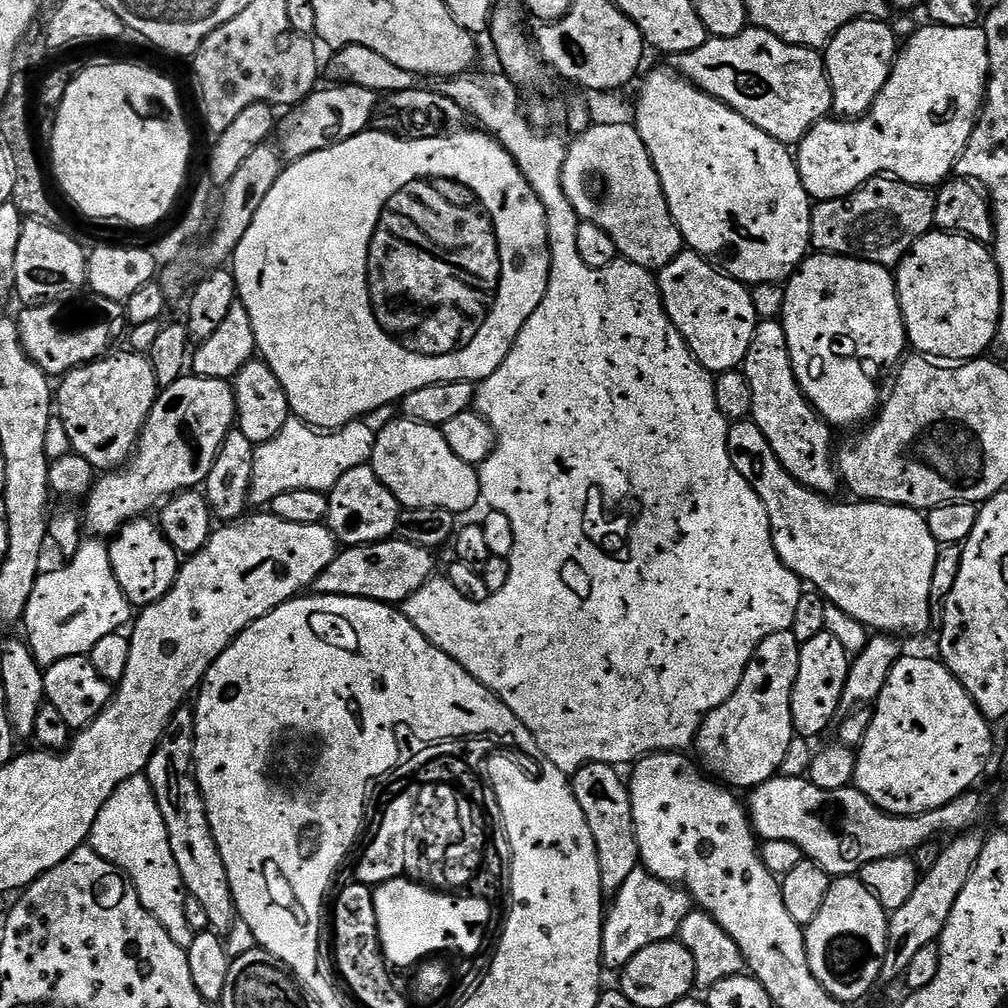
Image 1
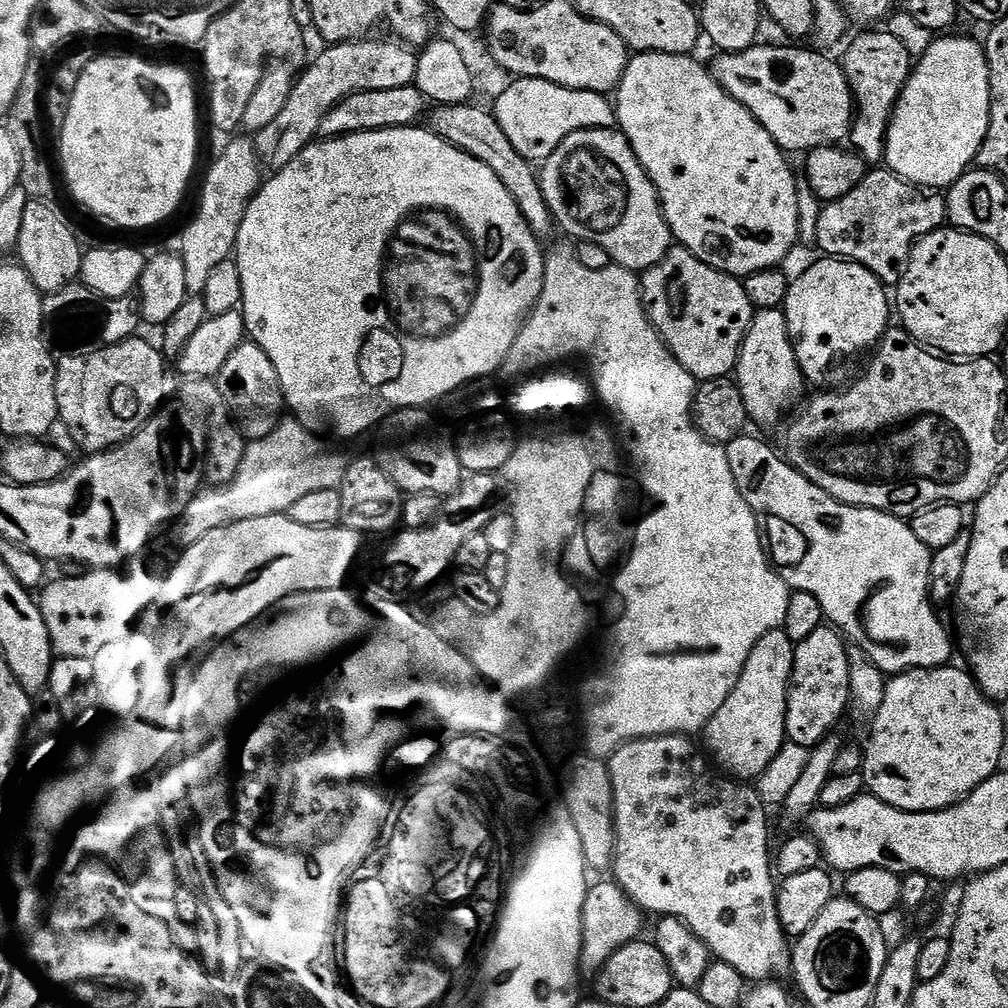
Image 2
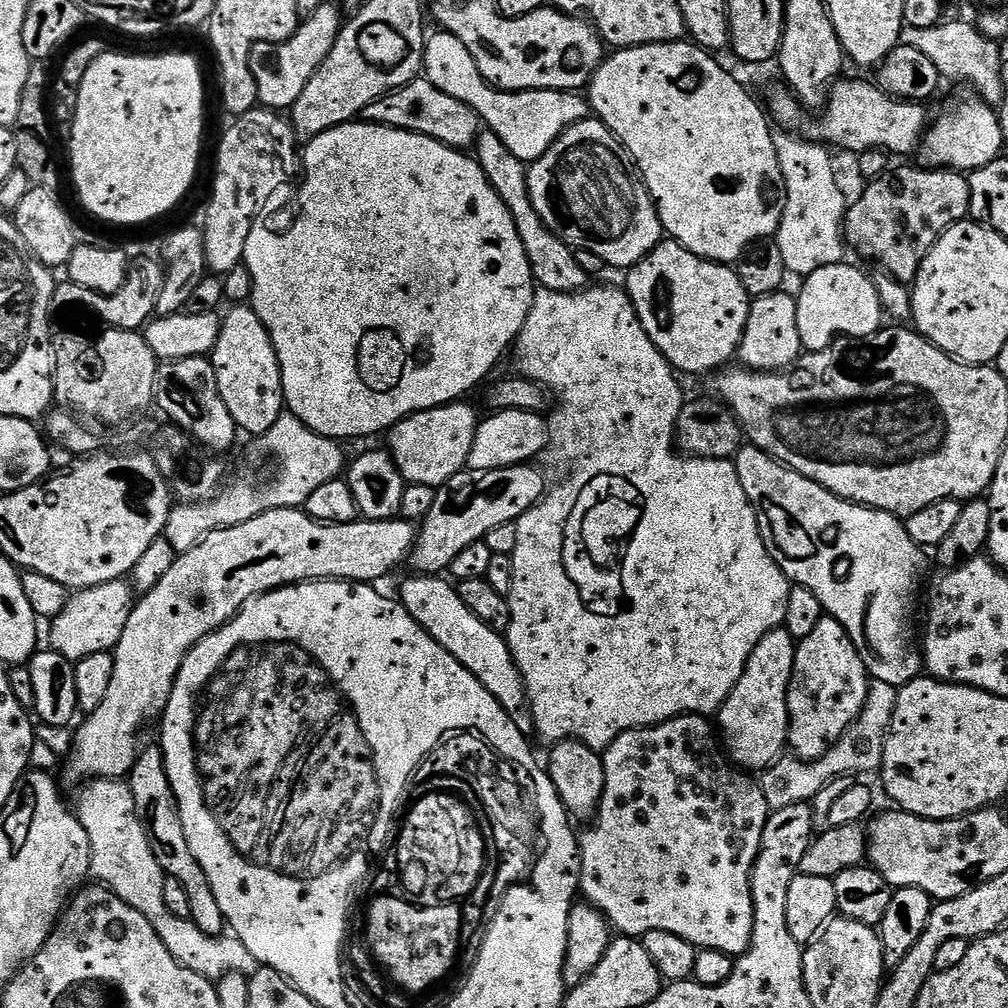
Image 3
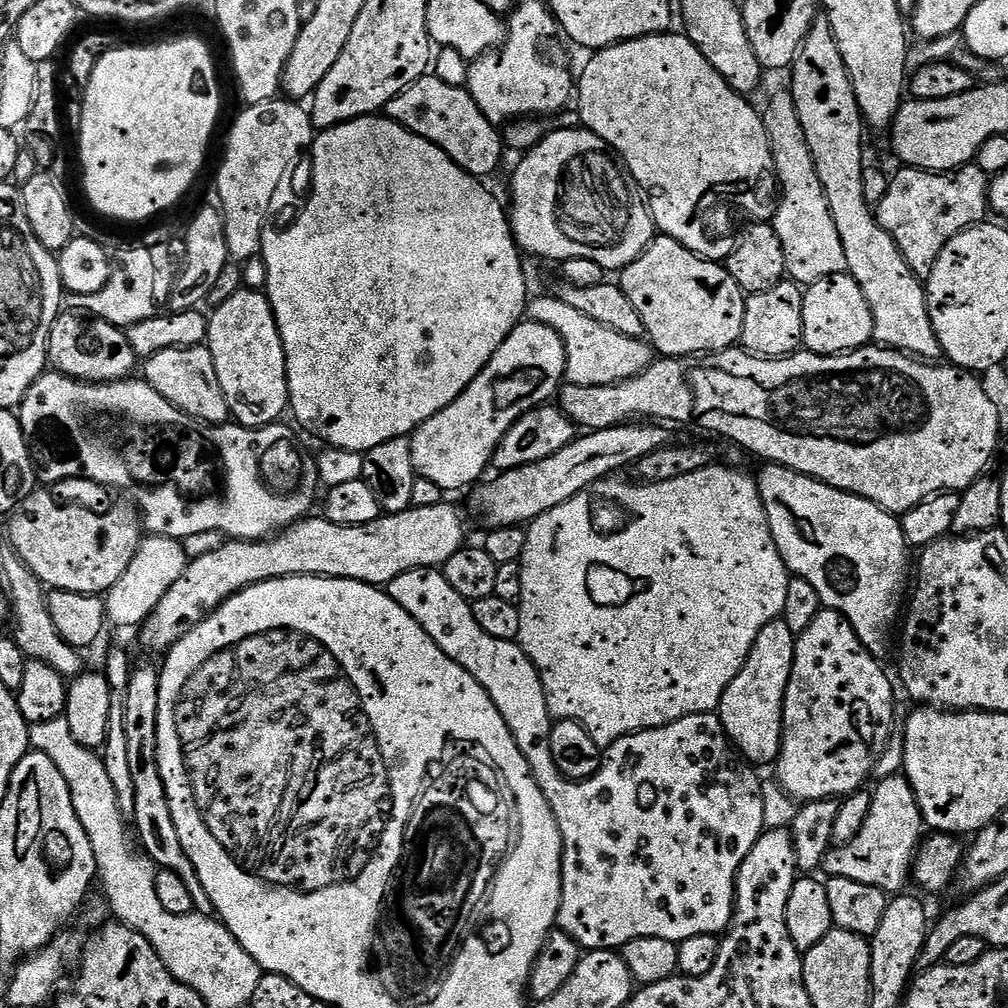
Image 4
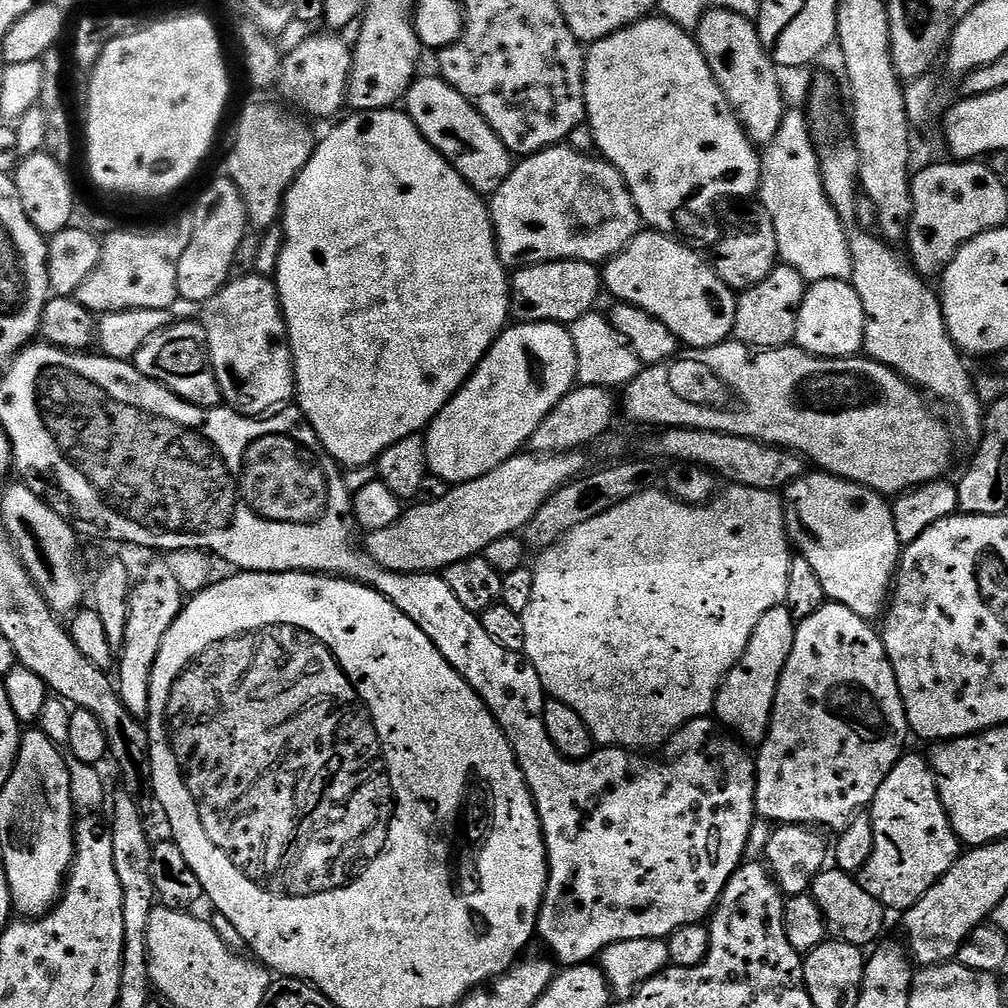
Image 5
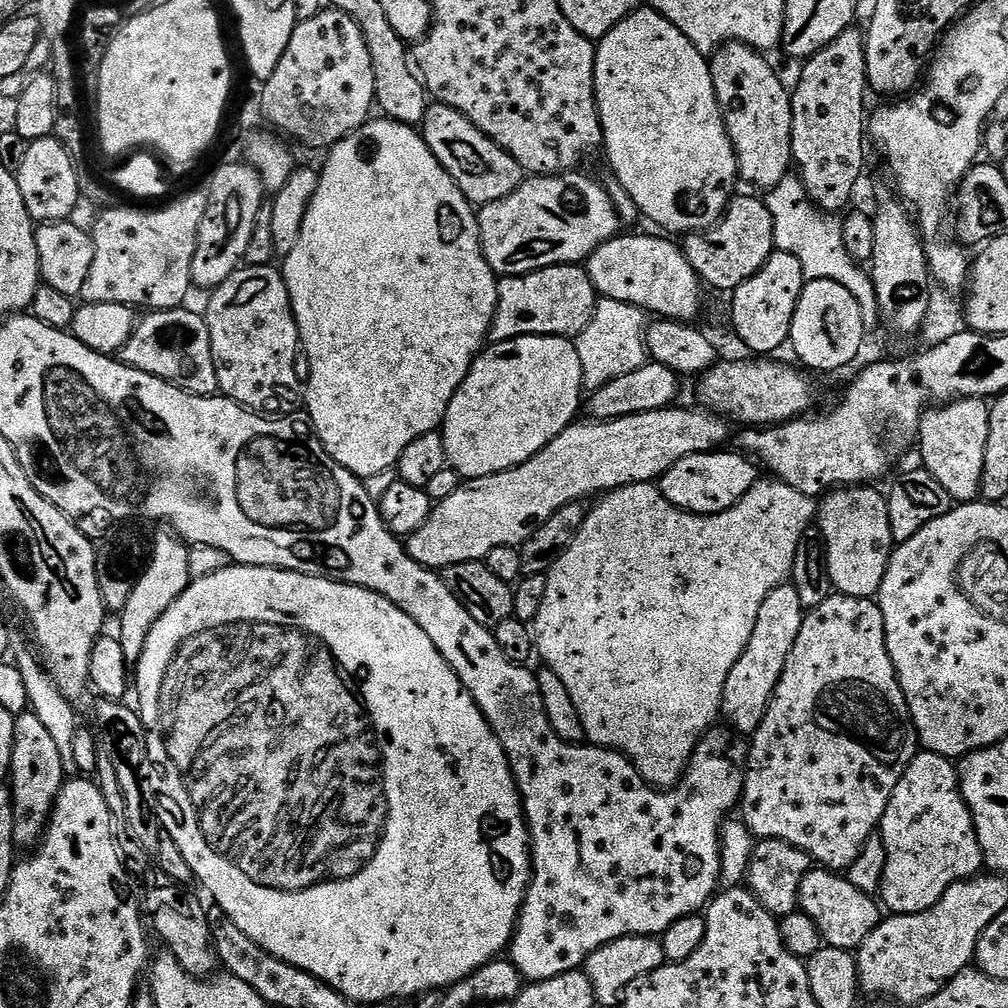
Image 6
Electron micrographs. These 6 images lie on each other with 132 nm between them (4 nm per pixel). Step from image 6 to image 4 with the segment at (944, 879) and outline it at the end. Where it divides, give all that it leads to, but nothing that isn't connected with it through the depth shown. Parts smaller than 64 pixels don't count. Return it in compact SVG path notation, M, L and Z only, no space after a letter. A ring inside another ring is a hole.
M897 774L880 780L877 785L872 792L872 809L862 830L848 844L833 847L823 862L822 872L828 878L854 878L854 882L866 882L886 893L896 894L912 876L912 866L926 825L907 776Z

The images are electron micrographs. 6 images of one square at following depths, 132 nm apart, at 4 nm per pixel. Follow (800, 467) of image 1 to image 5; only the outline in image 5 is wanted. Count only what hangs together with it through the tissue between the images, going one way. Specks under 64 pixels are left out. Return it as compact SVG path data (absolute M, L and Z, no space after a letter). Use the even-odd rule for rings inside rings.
M781 263L758 286L739 293L732 336L750 350L789 347L796 339L798 314L804 301L806 281L798 270Z

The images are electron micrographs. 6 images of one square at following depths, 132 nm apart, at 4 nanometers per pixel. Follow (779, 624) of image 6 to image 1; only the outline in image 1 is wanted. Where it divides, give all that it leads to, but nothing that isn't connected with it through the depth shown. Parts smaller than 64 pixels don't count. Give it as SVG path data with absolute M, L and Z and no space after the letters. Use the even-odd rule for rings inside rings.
M791 630L770 634L754 650L736 689L698 730L694 752L700 755L699 763L729 789L751 790L771 780L792 749L792 687L798 678L800 645Z

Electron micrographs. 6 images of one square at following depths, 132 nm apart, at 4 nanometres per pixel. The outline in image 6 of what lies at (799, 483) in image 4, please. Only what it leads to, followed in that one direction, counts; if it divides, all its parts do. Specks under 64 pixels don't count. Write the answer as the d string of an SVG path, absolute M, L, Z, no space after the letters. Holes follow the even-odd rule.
M872 486L838 488L823 497L818 504L818 532L828 552L828 573L833 589L839 595L867 600L875 597L882 586L882 578L888 569L888 560L894 551L894 541L888 517L888 502L883 491L875 492Z

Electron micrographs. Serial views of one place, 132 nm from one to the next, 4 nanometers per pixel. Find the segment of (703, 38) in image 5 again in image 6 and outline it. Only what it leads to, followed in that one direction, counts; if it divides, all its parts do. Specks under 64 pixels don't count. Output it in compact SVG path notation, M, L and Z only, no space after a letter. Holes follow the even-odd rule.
M729 42L711 53L710 67L720 113L724 115L724 125L728 128L732 149L736 151L739 179L756 188L771 190L789 175L794 164L792 97L776 77L775 70L760 56L763 55L750 44Z

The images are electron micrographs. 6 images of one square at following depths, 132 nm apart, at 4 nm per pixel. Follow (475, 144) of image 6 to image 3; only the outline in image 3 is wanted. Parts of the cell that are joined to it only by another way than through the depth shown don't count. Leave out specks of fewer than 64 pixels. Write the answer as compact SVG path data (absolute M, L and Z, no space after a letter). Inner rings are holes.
M425 78L411 80L404 88L389 92L381 100L375 100L366 106L362 113L369 124L384 124L388 128L405 128L407 132L417 132L423 136L434 138L451 148L468 150L475 145L476 137L482 131L482 123L478 114L449 94L438 90Z

